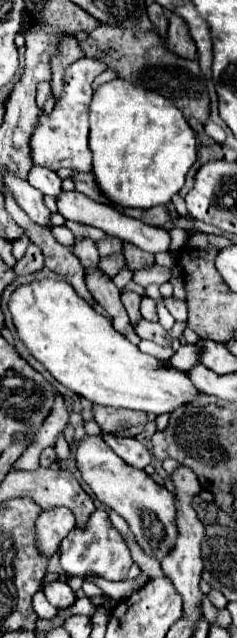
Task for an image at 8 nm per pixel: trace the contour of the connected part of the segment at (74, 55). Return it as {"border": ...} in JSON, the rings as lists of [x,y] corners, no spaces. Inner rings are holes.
{"border":[[[67,38],[61,46],[59,46],[59,54],[53,58],[53,80],[51,80],[51,90],[55,96],[55,102],[59,102],[61,92],[63,92],[63,78],[65,78],[65,68],[71,66],[75,60],[79,60],[83,54],[79,50],[79,44],[75,38]]]}

